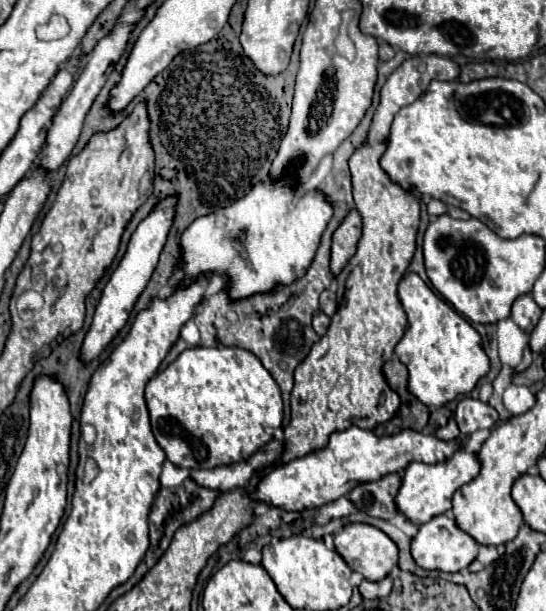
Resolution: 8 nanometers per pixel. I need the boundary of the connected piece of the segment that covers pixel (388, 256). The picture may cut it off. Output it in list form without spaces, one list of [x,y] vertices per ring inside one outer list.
[[[415,55],[405,59],[381,87],[381,103],[373,115],[367,139],[349,159],[353,199],[355,209],[363,219],[363,235],[355,255],[337,275],[339,305],[327,333],[311,347],[307,359],[295,369],[291,421],[283,431],[287,443],[283,463],[325,447],[329,435],[335,431],[345,431],[353,425],[373,429],[391,419],[399,409],[399,395],[387,385],[381,367],[393,357],[393,349],[407,325],[403,305],[397,297],[397,285],[415,253],[421,201],[413,189],[397,185],[379,161],[387,149],[393,115],[401,107],[411,105],[433,79],[455,81],[459,79],[459,71],[459,65],[449,57]]]

